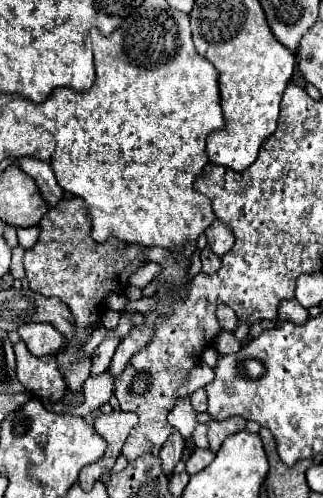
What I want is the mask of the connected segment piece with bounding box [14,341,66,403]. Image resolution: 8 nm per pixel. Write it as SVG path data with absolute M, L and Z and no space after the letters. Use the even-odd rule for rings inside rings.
M24 341L14 343L16 353L16 373L20 383L32 391L36 397L48 399L52 403L60 401L66 393L64 377L56 369L54 355L34 357Z

